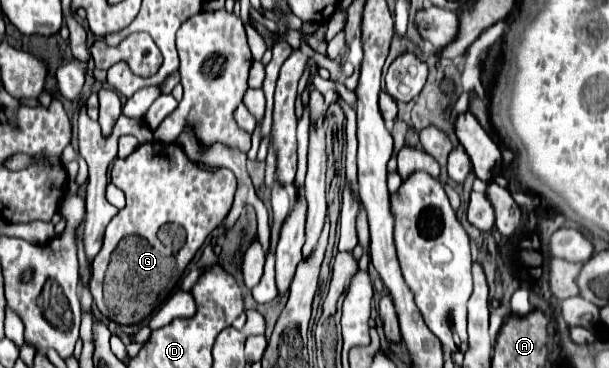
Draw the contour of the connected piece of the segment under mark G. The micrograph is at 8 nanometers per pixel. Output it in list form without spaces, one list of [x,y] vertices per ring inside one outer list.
[[[154,140],[140,144],[138,150],[134,150],[134,154],[128,158],[116,158],[110,180],[126,194],[126,206],[106,226],[102,250],[92,262],[90,292],[106,318],[118,324],[136,324],[150,318],[156,308],[172,294],[172,288],[176,288],[180,282],[182,272],[194,258],[196,250],[230,212],[238,182],[226,168],[206,170],[198,164],[192,164],[186,158],[182,146],[176,142],[164,144]]]

